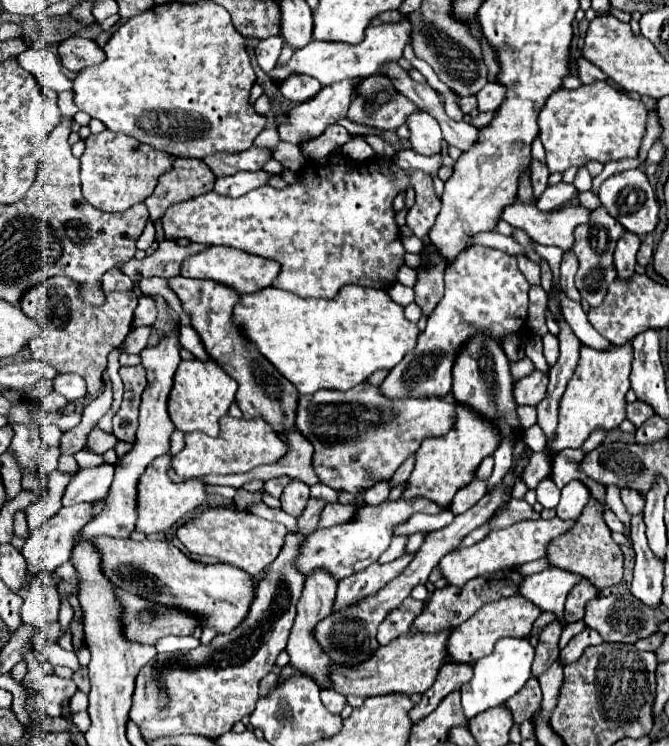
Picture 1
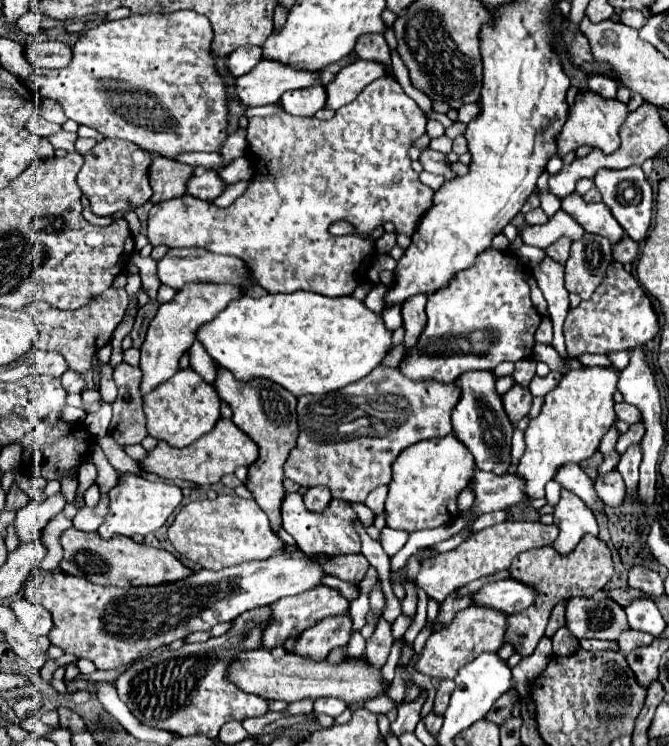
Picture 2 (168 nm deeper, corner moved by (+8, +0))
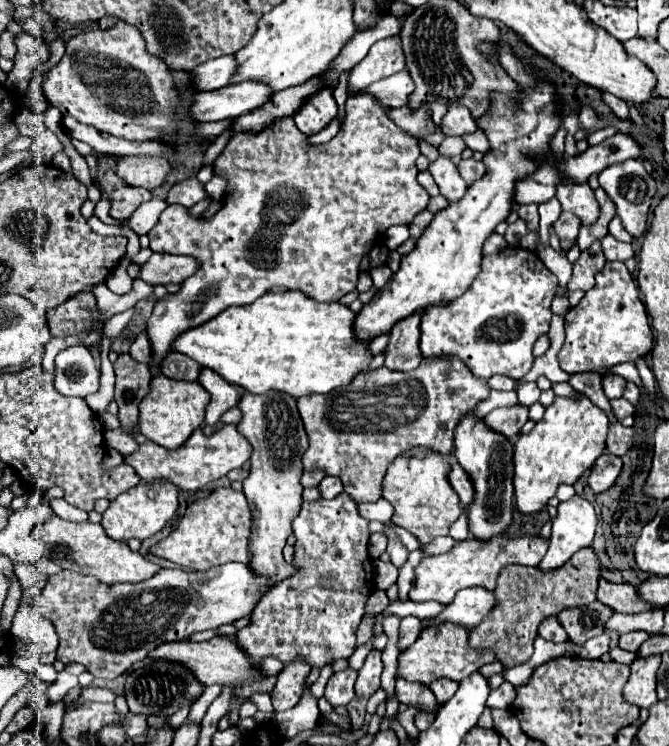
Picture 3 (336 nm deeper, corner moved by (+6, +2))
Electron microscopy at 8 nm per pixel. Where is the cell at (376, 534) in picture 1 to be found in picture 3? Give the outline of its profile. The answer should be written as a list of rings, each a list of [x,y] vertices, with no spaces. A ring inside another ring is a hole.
[[[230,562],[206,572],[190,572],[190,570],[158,570],[154,578],[148,578],[138,584],[114,584],[106,586],[96,578],[74,574],[64,570],[56,576],[48,578],[44,592],[34,598],[32,608],[46,616],[60,636],[58,660],[64,664],[80,662],[84,664],[96,680],[114,680],[120,674],[128,672],[136,662],[144,660],[150,650],[160,646],[162,642],[186,640],[194,632],[218,628],[222,624],[232,624],[234,620],[250,614],[250,610],[258,604],[260,596],[266,592],[268,578],[256,576],[246,564]]]

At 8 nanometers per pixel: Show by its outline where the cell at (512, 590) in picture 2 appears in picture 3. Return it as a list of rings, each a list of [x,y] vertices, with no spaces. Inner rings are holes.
[[[466,588],[460,590],[450,606],[446,606],[438,616],[422,620],[422,628],[438,626],[442,622],[450,622],[462,628],[476,626],[490,610],[494,608],[494,594],[484,588]]]

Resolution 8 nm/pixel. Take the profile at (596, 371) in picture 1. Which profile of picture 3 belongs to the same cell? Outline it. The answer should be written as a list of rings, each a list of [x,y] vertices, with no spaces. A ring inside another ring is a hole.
[[[556,396],[532,432],[520,434],[514,444],[514,496],[518,512],[536,514],[552,496],[556,496],[560,484],[576,484],[584,470],[588,470],[604,452],[606,434],[608,416],[586,396],[580,400]]]

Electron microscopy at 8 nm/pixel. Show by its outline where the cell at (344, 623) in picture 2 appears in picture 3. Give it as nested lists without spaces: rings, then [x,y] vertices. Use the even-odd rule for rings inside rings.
[[[294,660],[278,674],[278,682],[274,690],[270,692],[274,712],[290,710],[298,704],[302,690],[304,690],[304,678],[310,672],[310,666],[304,660]]]

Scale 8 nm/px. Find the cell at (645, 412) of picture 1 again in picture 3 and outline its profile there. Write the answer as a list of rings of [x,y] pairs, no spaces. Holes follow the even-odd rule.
[[[616,398],[616,400],[610,402],[610,406],[612,406],[612,412],[614,412],[616,420],[624,420],[626,416],[634,414],[634,406],[626,398]]]

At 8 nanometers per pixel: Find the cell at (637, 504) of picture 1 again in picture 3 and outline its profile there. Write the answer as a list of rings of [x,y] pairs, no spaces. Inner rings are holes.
[[[602,454],[596,460],[596,464],[592,466],[590,476],[588,476],[588,484],[594,490],[594,494],[600,494],[600,492],[608,490],[616,482],[620,470],[622,470],[622,460],[618,456]]]

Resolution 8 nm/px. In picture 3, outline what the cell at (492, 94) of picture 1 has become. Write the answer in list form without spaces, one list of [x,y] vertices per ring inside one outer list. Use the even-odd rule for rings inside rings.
[[[448,106],[448,112],[442,118],[440,128],[444,136],[464,136],[464,134],[472,134],[478,130],[466,106]]]

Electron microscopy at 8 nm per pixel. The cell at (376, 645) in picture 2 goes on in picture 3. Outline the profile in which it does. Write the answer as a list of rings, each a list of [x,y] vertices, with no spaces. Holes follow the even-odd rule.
[[[372,650],[366,656],[364,666],[358,670],[356,678],[356,696],[372,696],[380,688],[380,674],[382,674],[382,658],[378,650]]]

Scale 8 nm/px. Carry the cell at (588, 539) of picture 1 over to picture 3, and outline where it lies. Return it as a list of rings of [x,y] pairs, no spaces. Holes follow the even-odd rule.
[[[592,548],[580,550],[560,570],[552,572],[542,572],[532,566],[506,566],[498,576],[498,586],[494,590],[494,612],[490,612],[478,626],[470,630],[470,646],[478,650],[494,650],[496,660],[502,662],[504,668],[526,662],[534,652],[532,644],[536,640],[540,622],[548,616],[560,614],[566,608],[578,608],[594,602],[598,578],[600,566]]]

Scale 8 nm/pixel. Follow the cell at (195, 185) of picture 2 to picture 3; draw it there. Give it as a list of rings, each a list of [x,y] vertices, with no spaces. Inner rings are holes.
[[[188,178],[188,180],[178,182],[178,184],[174,184],[170,188],[166,202],[168,204],[180,204],[180,206],[190,208],[190,206],[194,206],[196,202],[200,202],[204,198],[206,198],[204,186],[196,178]]]

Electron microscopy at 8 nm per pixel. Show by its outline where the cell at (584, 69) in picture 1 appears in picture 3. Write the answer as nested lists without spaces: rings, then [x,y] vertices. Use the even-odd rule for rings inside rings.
[[[604,94],[604,102],[610,106],[610,110],[622,118],[622,120],[630,120],[630,114],[628,114],[628,104],[622,102],[620,98],[614,98],[612,94]]]

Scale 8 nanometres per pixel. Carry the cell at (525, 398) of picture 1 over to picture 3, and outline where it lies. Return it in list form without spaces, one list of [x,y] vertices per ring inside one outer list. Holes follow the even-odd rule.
[[[516,404],[512,408],[496,408],[496,410],[492,410],[484,418],[484,424],[486,424],[486,428],[500,432],[508,440],[514,440],[520,434],[520,428],[526,424],[526,420],[528,420],[528,408]]]

